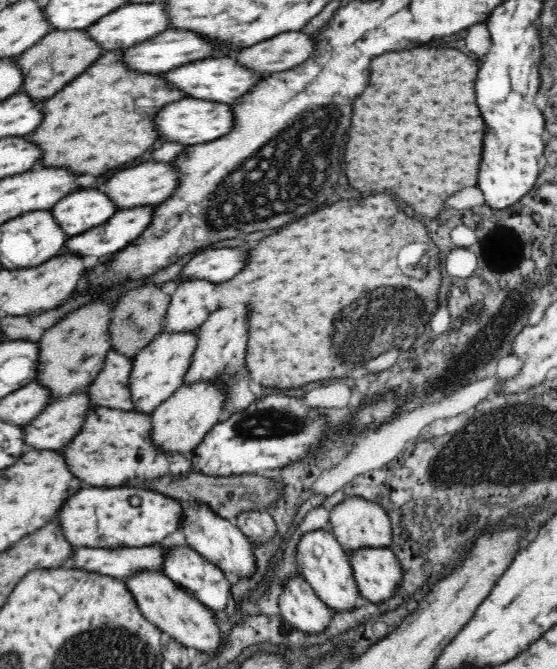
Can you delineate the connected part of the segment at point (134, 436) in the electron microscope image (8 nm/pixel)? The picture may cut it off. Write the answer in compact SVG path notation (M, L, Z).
M92 408L86 414L82 432L78 432L78 436L74 436L74 440L64 448L66 464L70 464L70 472L74 472L74 476L90 486L122 486L126 480L130 486L134 486L142 484L142 480L152 480L162 474L183 477L196 472L192 469L192 456L171 452L164 454L160 450L154 450L150 444L150 430L150 414Z

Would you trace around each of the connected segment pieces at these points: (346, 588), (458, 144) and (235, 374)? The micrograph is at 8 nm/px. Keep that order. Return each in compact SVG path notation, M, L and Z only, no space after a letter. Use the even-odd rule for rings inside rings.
M316 529L303 534L298 541L295 557L297 575L302 576L332 610L349 611L365 601L359 593L348 552L333 537L331 531Z
M414 48L374 58L370 84L358 100L354 100L354 116L348 132L350 138L344 148L350 186L374 194L390 192L390 196L402 200L402 204L416 214L426 214L428 218L434 218L444 208L444 200L454 196L454 192L476 186L484 138L484 120L480 118L474 94L478 66L478 60L452 48Z
M236 304L230 308L214 310L208 320L197 328L197 347L194 349L190 366L183 378L183 384L192 382L206 382L219 378L225 386L227 395L223 404L224 417L230 416L240 410L246 410L256 398L248 386L248 370L244 362L246 354L246 340L248 340L248 324L246 324L248 310L244 304Z

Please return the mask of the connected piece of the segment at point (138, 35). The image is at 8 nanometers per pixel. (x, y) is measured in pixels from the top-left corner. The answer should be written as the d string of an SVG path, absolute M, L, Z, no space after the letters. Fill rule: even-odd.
M165 1L148 2L146 4L128 3L121 7L85 29L89 33L89 37L100 45L102 55L110 52L110 50L127 49L169 28L170 19L166 15Z

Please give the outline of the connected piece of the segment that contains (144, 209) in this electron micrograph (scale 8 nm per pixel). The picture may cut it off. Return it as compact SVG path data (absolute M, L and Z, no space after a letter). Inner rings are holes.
M154 204L117 210L106 223L68 237L62 251L78 256L113 256L136 240L152 222Z

